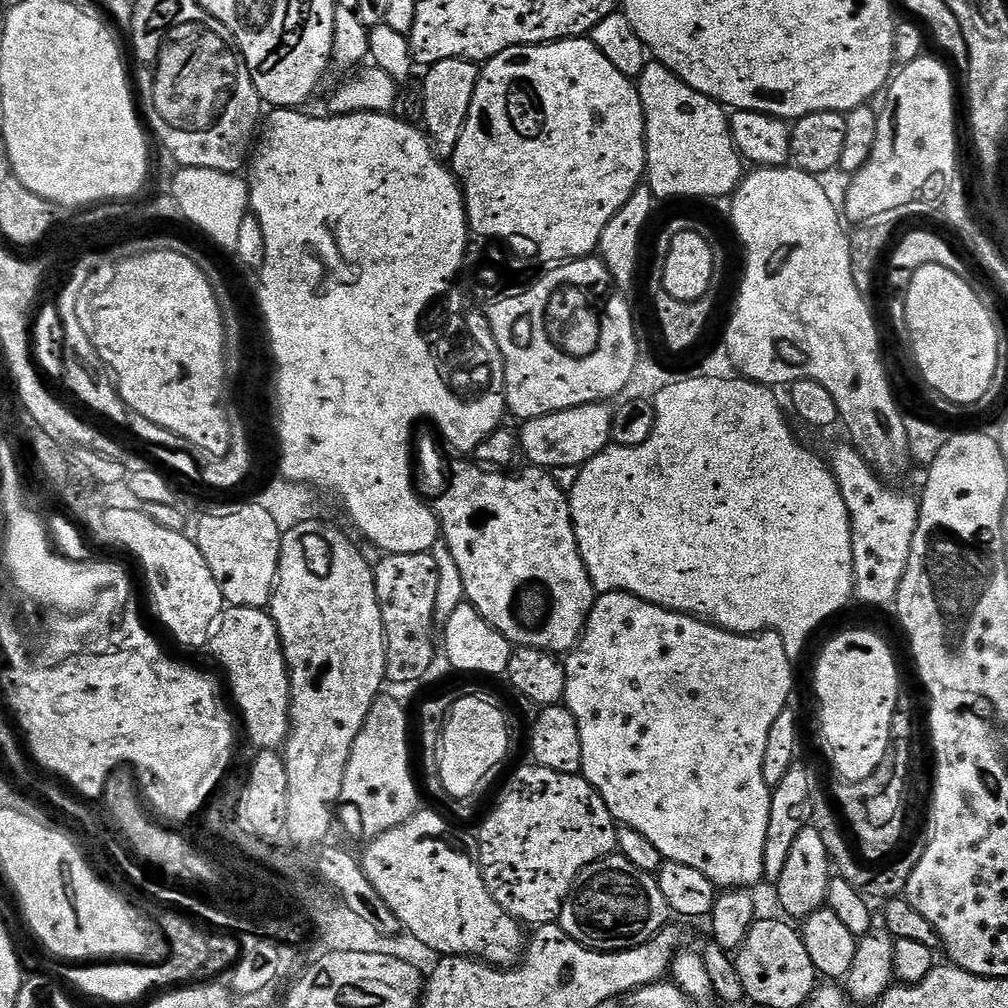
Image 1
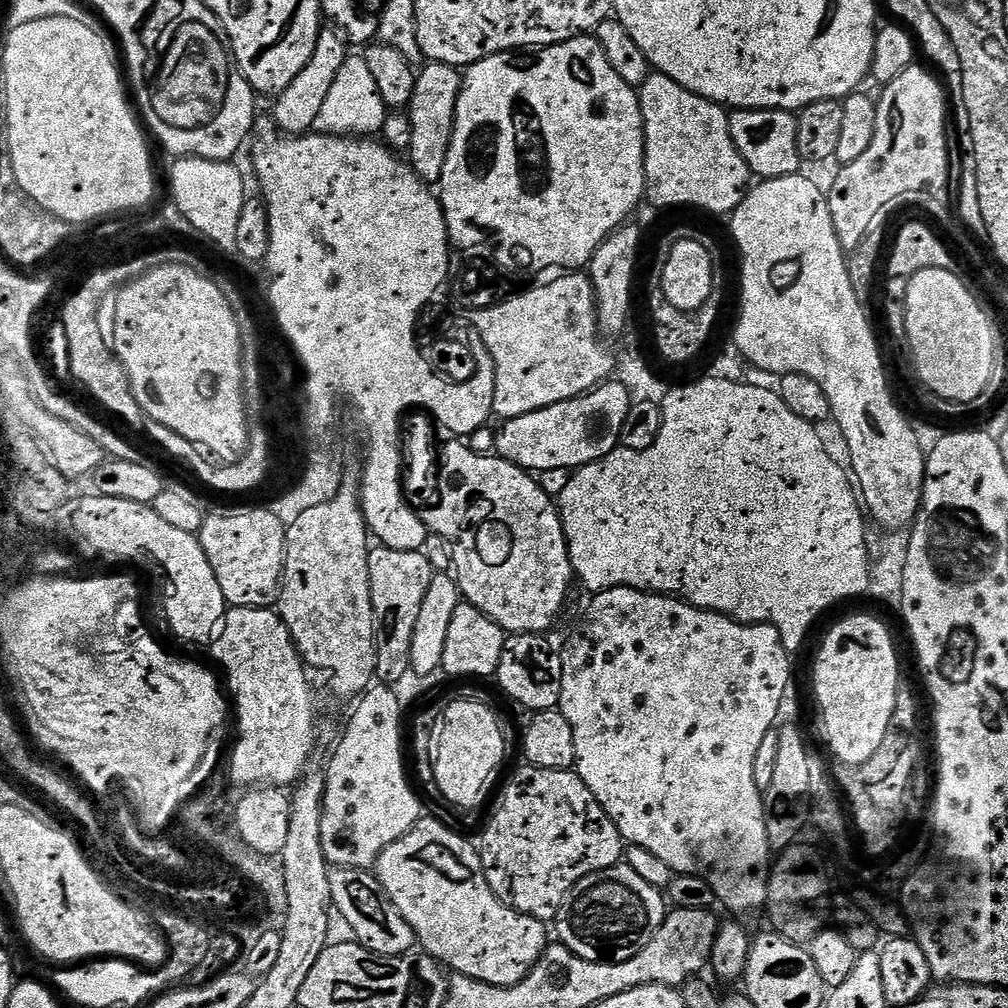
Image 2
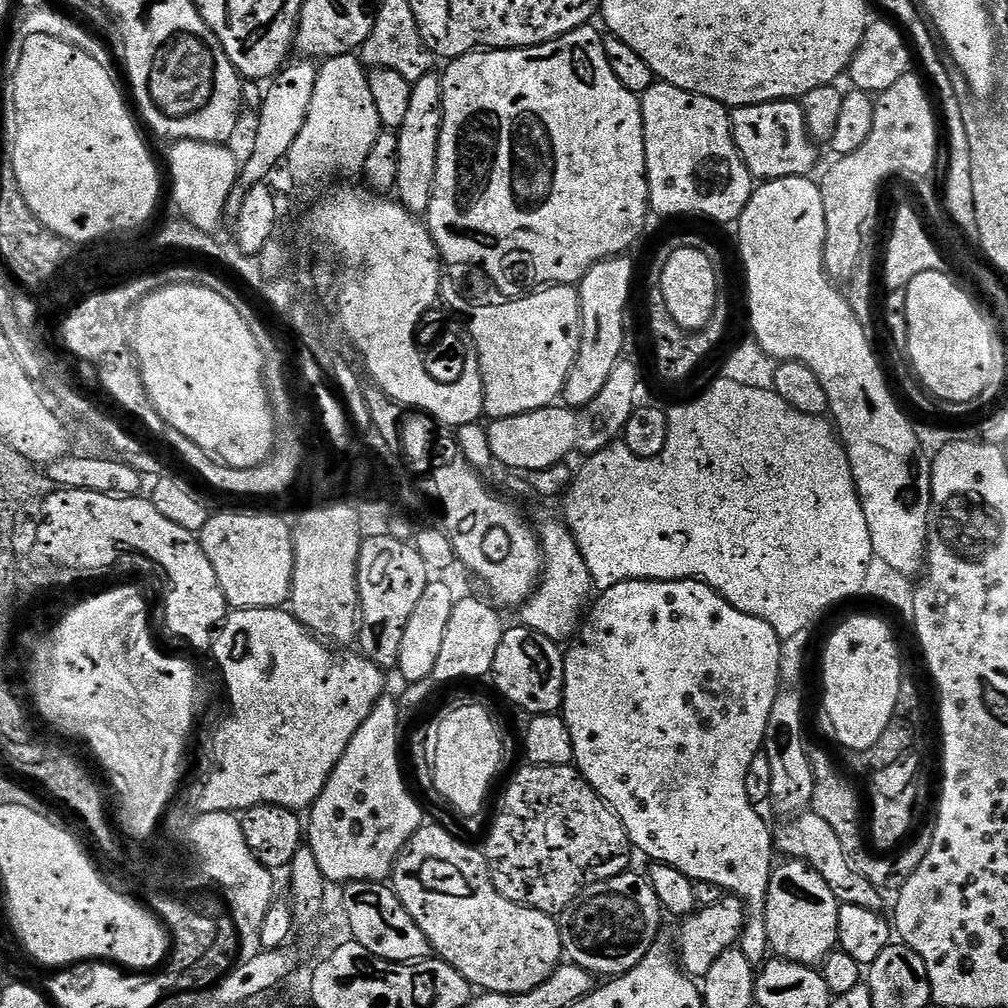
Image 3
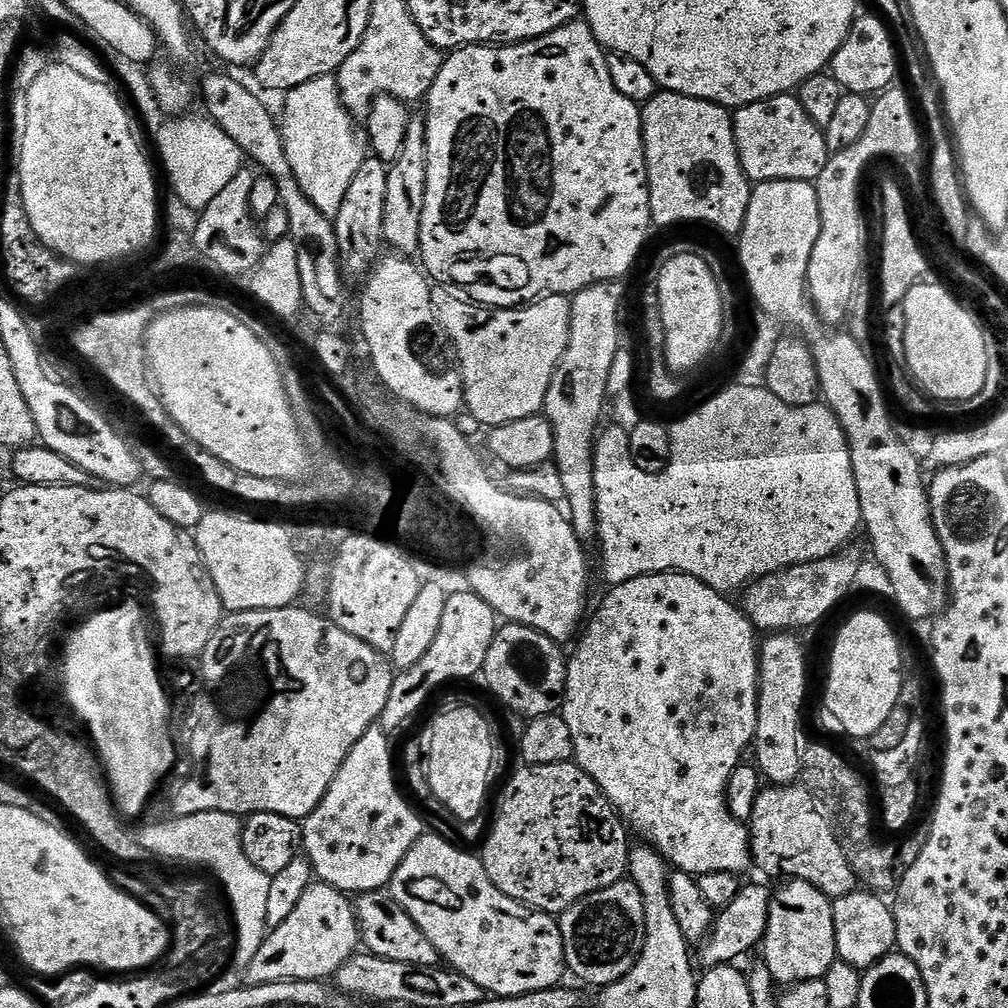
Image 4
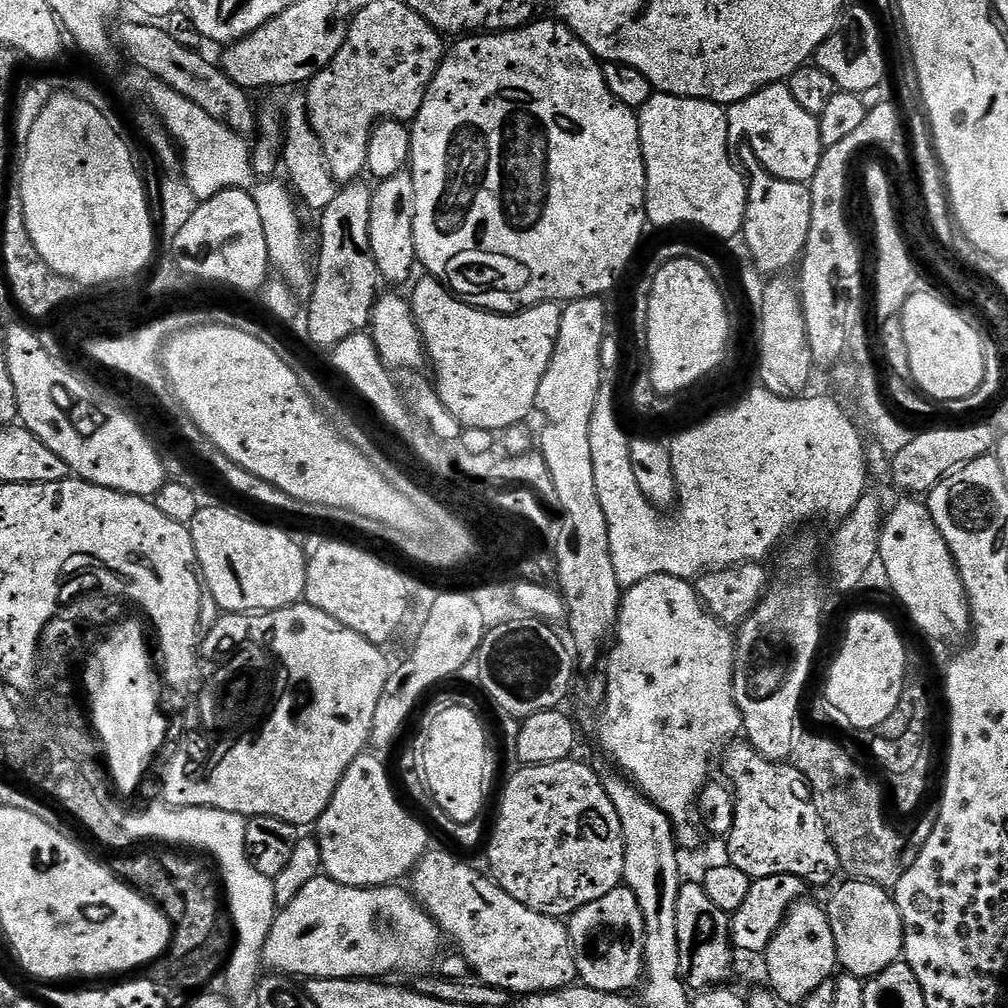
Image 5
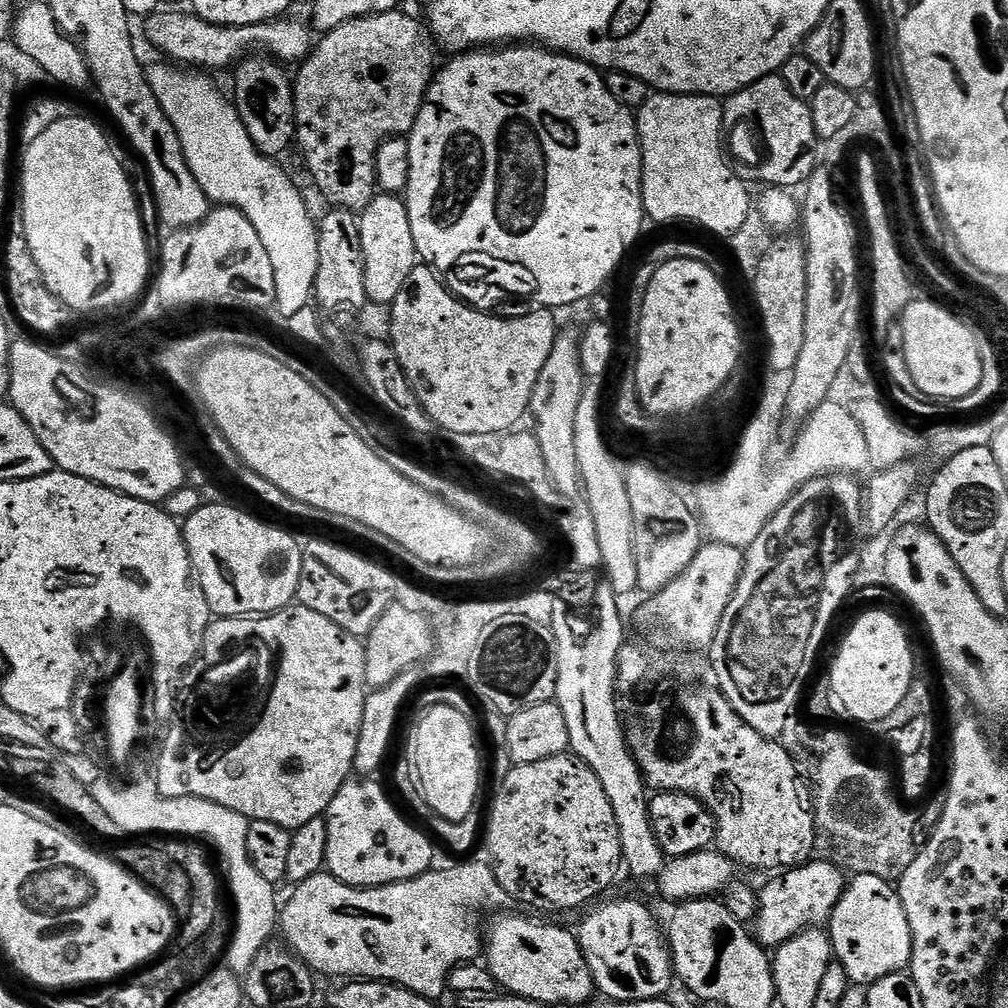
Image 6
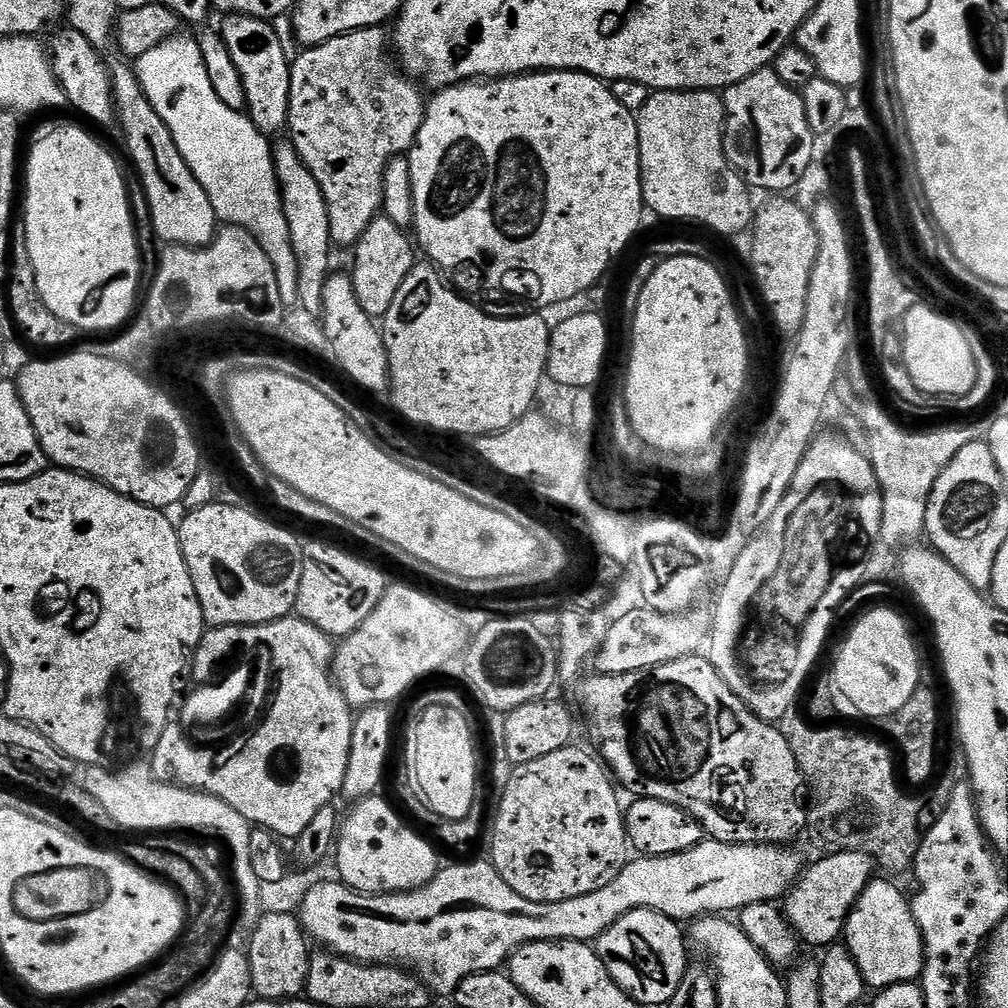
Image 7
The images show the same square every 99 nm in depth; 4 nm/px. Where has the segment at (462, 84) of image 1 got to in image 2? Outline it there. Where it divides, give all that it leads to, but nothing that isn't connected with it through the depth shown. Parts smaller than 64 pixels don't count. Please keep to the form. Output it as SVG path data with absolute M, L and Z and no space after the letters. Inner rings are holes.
M428 62L423 66L424 69L419 69L414 94L407 107L413 134L406 156L425 184L436 186L442 178L442 166L446 166L446 154L450 150L450 138L454 134L462 72L461 69L451 68L448 64Z

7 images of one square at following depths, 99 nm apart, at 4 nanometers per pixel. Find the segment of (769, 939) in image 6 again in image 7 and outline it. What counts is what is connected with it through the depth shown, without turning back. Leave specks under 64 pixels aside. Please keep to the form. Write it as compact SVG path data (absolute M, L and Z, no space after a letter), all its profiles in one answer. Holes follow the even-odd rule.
M836 850L828 855L832 856L814 861L809 868L807 865L782 900L782 911L792 931L803 943L805 940L817 950L823 950L841 939L844 921L852 913L853 906L866 886L874 879L873 873L871 874L873 865L863 852Z

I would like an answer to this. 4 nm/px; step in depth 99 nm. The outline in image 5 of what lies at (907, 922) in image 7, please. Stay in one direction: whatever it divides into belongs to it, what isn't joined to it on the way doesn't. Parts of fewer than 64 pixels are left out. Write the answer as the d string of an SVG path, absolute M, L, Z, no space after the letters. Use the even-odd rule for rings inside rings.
M848 878L843 882L845 884L826 903L837 947L837 965L849 976L871 978L901 959L904 927L900 911L889 889L865 880Z

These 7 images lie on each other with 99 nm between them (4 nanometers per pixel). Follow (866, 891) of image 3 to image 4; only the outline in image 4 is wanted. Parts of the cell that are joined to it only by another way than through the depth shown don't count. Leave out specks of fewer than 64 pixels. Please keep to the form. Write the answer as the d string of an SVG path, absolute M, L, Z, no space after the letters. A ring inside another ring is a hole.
M768 786L758 794L754 814L750 821L752 863L768 876L784 876L812 883L822 894L835 898L857 891L858 881L834 830L816 809L812 795L803 786Z

